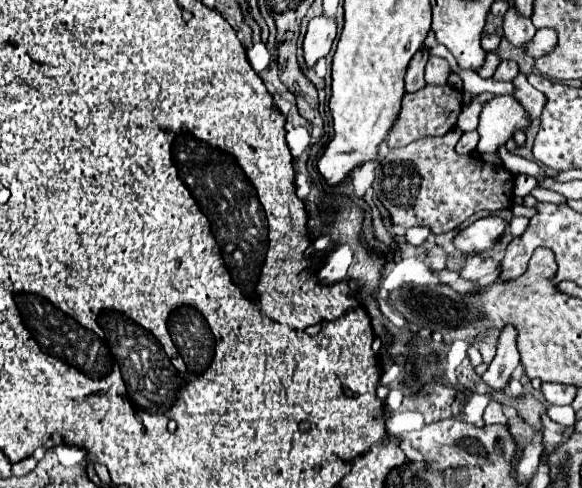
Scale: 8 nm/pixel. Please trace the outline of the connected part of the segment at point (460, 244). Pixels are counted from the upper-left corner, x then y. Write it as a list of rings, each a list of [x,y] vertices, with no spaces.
[[[489,216],[487,220],[479,218],[477,222],[469,224],[467,228],[455,234],[453,246],[463,254],[477,254],[477,252],[491,250],[499,242],[505,226],[507,222],[497,216]]]

